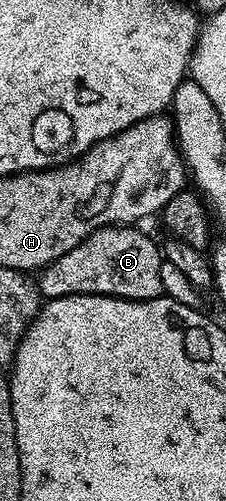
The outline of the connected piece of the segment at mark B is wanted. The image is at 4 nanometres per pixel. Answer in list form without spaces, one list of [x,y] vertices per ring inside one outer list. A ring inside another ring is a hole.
[[[134,225],[99,227],[76,249],[64,253],[55,263],[41,268],[36,286],[46,299],[65,295],[116,295],[123,299],[157,299],[163,294],[160,269],[164,256],[158,247]]]

